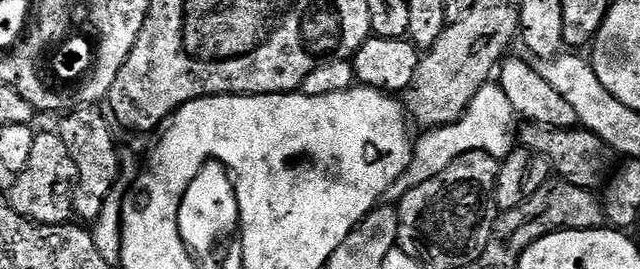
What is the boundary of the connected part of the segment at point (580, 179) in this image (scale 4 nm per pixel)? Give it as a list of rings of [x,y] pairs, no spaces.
[[[524,125],[519,128],[518,143],[548,160],[549,168],[559,178],[567,179],[569,183],[587,191],[603,188],[618,167],[618,155],[612,147],[602,137],[585,129],[551,130],[542,126]]]

